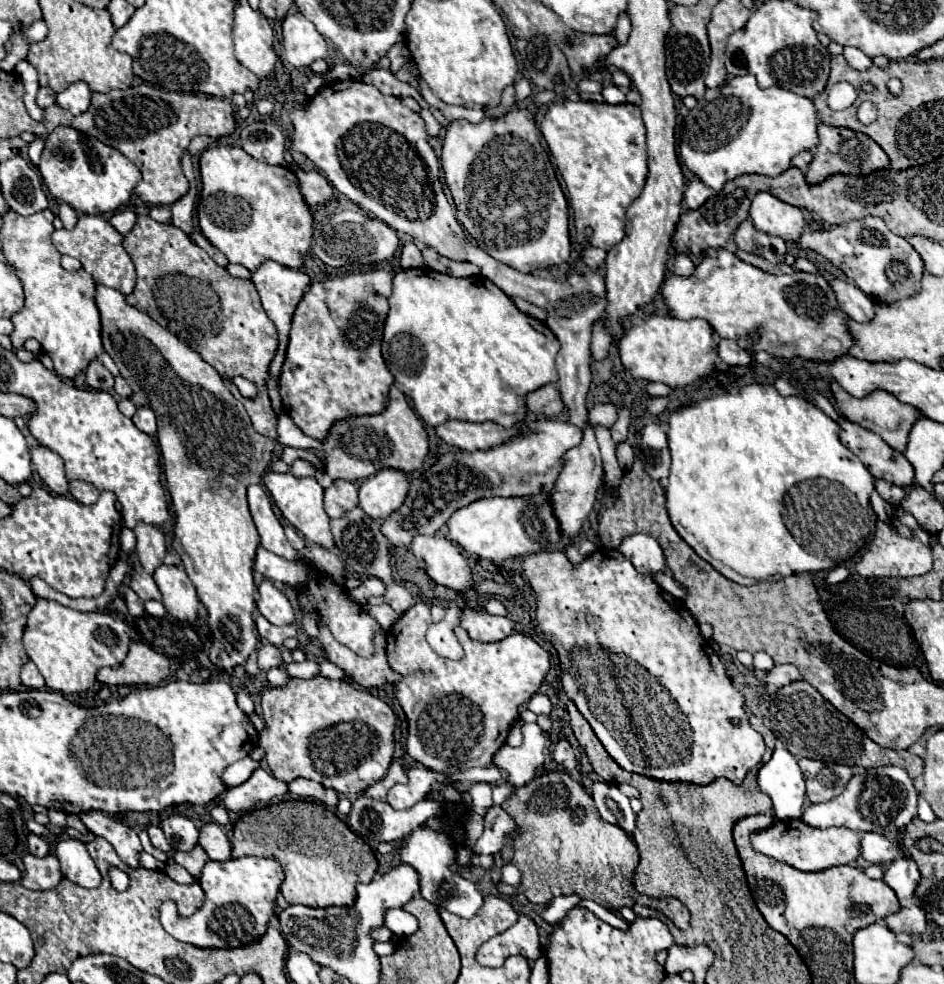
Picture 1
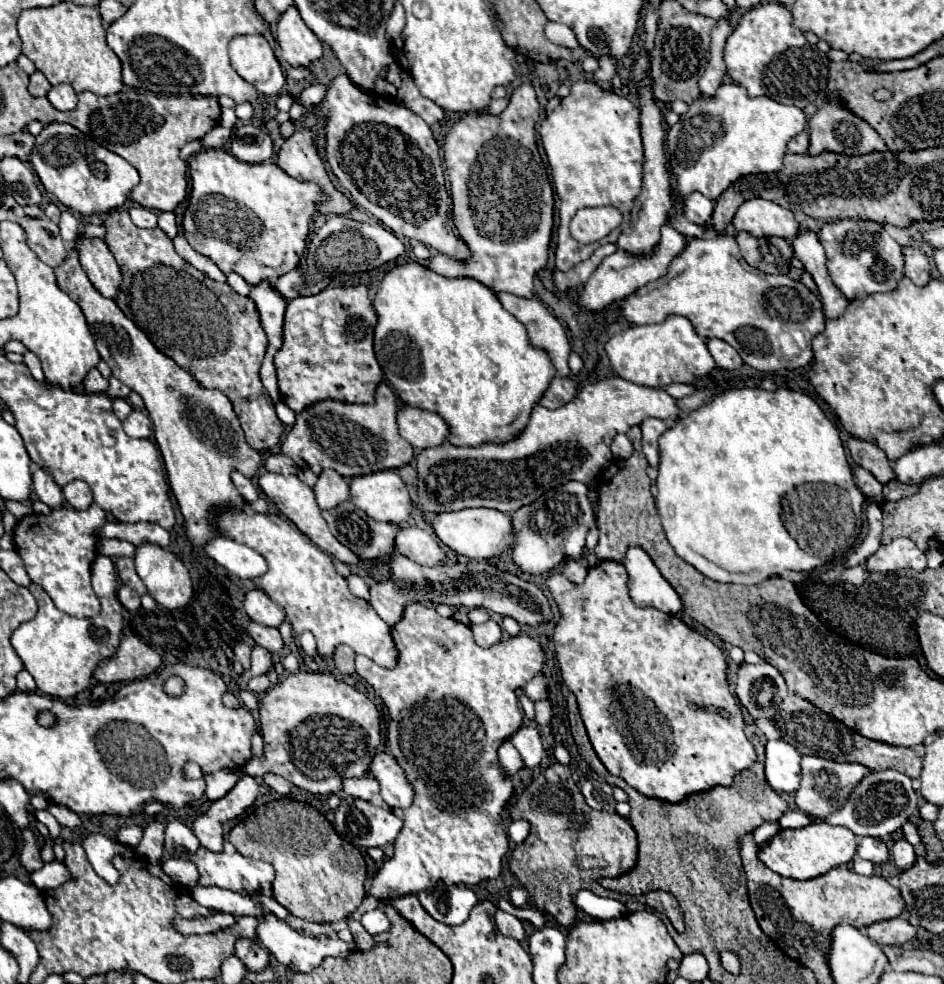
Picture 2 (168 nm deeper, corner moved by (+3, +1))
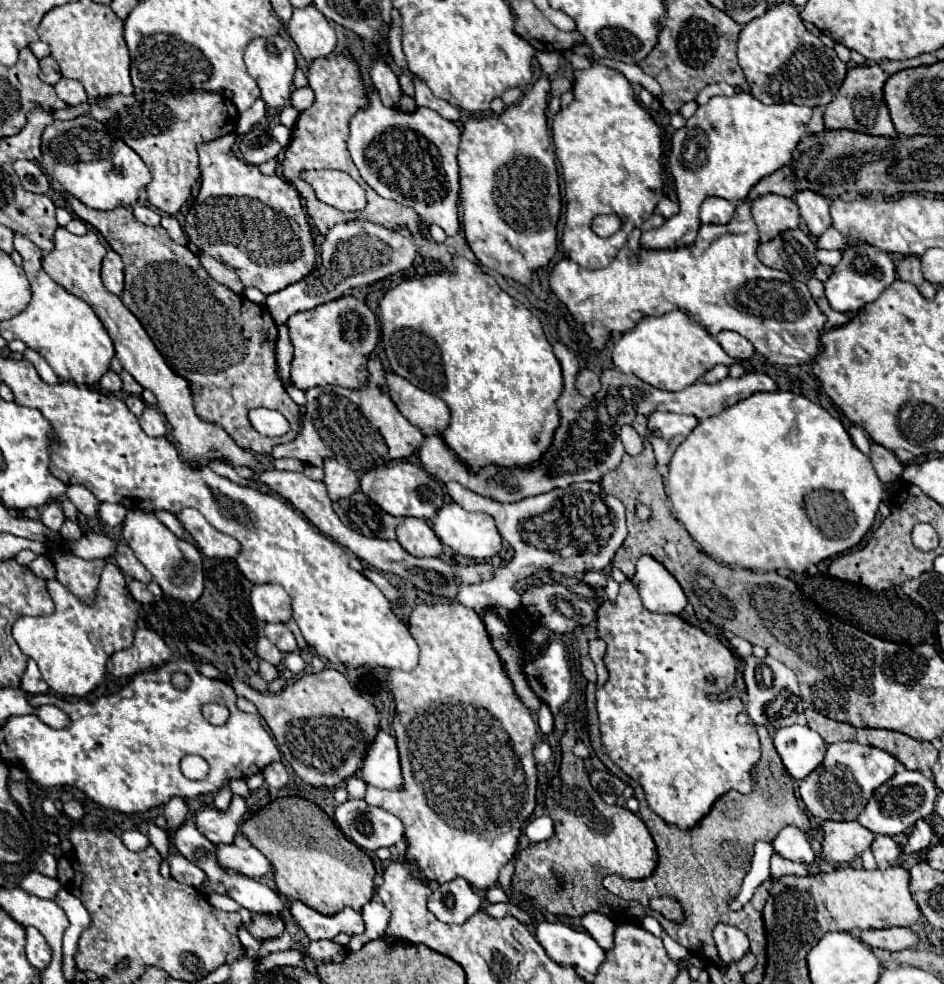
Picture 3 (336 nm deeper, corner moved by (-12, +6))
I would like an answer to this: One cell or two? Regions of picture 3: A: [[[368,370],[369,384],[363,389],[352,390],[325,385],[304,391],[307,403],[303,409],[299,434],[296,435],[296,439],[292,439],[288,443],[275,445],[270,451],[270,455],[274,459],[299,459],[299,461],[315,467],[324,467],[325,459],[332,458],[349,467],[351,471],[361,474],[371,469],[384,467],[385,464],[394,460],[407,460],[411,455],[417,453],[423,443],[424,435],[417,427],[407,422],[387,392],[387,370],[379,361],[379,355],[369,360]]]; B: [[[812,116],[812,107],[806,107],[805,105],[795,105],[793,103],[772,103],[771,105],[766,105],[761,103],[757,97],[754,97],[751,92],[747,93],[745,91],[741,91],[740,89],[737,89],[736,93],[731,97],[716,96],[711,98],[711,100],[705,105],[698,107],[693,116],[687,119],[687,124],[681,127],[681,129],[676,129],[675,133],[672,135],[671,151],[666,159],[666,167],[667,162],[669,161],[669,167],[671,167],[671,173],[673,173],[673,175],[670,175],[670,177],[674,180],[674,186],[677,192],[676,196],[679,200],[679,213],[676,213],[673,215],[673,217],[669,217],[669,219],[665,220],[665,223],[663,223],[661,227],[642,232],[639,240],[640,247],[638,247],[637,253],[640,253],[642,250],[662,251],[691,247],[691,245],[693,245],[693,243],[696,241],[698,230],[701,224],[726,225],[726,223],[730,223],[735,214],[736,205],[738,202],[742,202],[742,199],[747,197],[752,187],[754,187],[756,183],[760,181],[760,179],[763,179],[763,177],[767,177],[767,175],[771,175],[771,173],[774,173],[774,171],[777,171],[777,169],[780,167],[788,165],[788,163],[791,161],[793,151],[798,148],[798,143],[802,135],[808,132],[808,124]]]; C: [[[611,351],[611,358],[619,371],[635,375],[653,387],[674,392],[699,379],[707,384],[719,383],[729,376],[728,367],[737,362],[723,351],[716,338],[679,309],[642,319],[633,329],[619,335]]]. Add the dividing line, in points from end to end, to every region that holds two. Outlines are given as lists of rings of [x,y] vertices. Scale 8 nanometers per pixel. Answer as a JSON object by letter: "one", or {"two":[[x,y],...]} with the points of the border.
{"A":"one","B":{"two":[[737,202],[720,196],[708,196],[700,204],[698,212],[702,223]]},"C":{"two":[[727,367],[724,364],[713,366],[702,378]]}}

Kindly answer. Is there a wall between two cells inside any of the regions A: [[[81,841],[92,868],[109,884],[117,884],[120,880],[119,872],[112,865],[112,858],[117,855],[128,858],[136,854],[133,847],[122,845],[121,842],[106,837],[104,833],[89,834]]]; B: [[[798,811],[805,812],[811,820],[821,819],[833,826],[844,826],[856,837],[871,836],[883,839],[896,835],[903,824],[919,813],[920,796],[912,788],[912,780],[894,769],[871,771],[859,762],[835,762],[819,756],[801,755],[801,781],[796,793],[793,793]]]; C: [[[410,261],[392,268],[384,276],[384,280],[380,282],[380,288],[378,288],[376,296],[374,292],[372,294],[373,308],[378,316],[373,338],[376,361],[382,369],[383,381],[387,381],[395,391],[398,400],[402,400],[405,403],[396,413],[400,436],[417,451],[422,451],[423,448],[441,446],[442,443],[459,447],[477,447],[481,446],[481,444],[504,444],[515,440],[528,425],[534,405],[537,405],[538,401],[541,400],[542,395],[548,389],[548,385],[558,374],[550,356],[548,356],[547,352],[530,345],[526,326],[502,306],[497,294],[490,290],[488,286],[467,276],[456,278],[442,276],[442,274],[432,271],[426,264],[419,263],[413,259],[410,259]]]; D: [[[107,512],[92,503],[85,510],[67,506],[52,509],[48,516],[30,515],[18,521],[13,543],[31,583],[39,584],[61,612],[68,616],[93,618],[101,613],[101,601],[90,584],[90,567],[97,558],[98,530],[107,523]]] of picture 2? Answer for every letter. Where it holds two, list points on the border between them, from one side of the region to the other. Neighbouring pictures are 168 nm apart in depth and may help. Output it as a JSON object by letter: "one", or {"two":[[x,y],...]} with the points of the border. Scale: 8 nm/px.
{"A":"one","B":{"two":[[870,770],[852,789],[848,798],[823,819]]},"C":{"two":[[405,404],[416,405],[436,412],[443,419],[448,429],[444,438],[445,442]]},"D":"one"}

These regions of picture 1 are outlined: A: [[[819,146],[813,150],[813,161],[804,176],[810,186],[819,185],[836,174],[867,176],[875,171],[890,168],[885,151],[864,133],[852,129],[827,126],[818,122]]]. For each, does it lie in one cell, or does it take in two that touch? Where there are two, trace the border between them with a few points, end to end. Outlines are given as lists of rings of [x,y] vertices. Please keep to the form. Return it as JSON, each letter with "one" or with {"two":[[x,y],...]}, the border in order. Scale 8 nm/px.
{"A":"one"}

